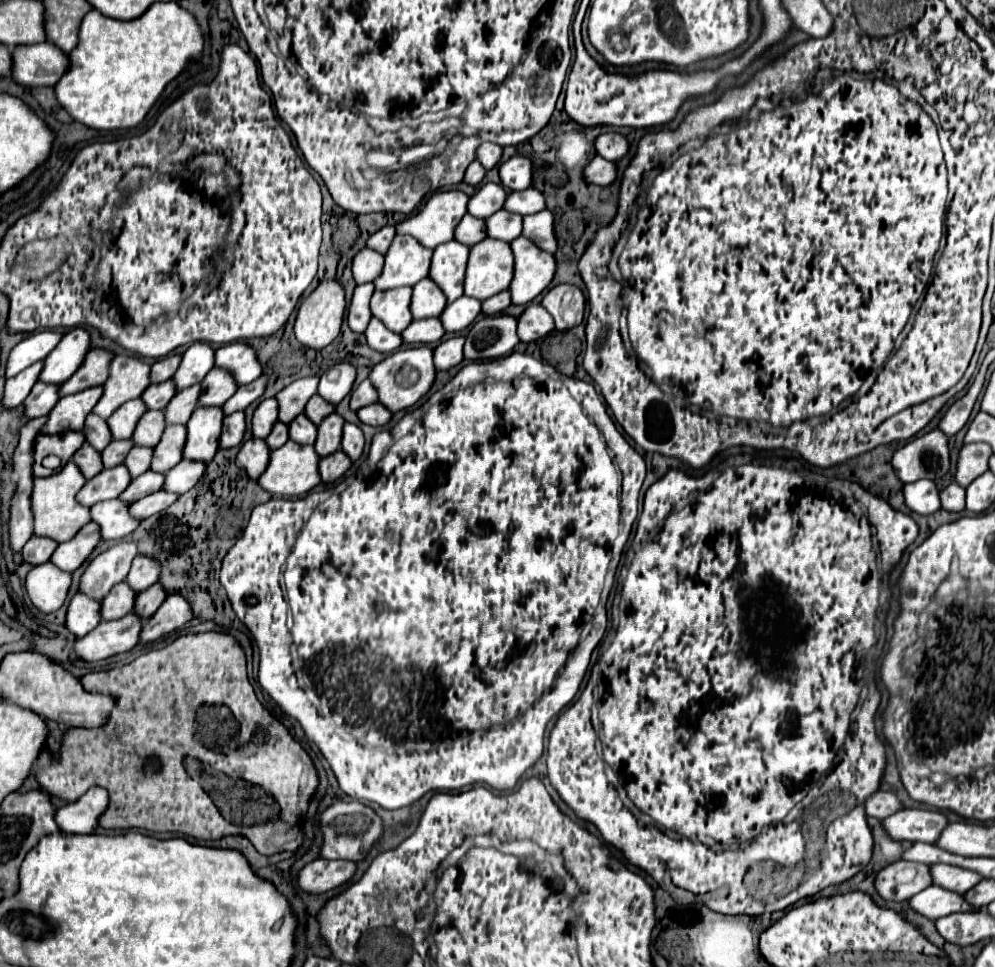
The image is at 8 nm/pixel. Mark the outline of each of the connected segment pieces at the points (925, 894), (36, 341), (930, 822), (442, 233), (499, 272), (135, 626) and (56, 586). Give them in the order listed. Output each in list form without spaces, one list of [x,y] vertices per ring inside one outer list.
[[[934,885],[916,893],[908,903],[910,903],[910,909],[914,909],[916,913],[932,921],[956,911],[976,911],[962,899],[962,895],[946,891],[942,887],[934,887]]]
[[[40,331],[28,335],[24,341],[20,341],[8,355],[6,361],[6,377],[14,377],[16,373],[24,371],[36,361],[42,361],[60,341],[60,333],[56,331]]]
[[[902,809],[900,813],[892,813],[892,817],[882,819],[880,825],[894,841],[932,843],[946,827],[946,817],[940,811]]]
[[[436,191],[436,193],[432,193],[432,197],[424,203],[424,207],[416,215],[410,215],[404,221],[396,223],[396,233],[412,235],[412,237],[416,237],[416,241],[420,241],[420,245],[434,249],[440,243],[452,241],[454,227],[460,221],[460,217],[464,217],[464,213],[466,213],[466,203],[468,203],[468,195],[464,195],[462,191]]]
[[[486,237],[470,247],[468,271],[464,275],[464,295],[484,301],[504,289],[512,281],[514,257],[510,245]]]
[[[128,613],[116,621],[102,621],[92,633],[74,641],[74,657],[82,661],[100,661],[124,651],[130,651],[138,643],[142,619]]]
[[[46,561],[28,571],[24,585],[32,605],[40,613],[54,613],[62,607],[66,599],[70,587],[70,573],[64,573],[50,561]]]

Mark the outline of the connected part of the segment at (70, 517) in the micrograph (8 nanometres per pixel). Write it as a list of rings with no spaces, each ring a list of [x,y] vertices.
[[[66,463],[58,473],[52,473],[50,477],[42,477],[42,479],[34,479],[34,489],[30,495],[30,505],[32,505],[32,513],[34,513],[34,535],[36,537],[48,537],[52,541],[68,541],[76,535],[76,531],[86,525],[90,521],[88,509],[78,505],[74,495],[78,493],[78,489],[86,483],[86,479],[82,477],[82,473],[78,471],[78,467],[74,463]]]

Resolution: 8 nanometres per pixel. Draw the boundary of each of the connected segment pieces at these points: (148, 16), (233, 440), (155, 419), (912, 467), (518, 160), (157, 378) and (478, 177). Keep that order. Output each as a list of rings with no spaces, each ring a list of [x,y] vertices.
[[[152,3],[152,5],[146,9],[146,13],[144,13],[142,17],[136,17],[136,19],[132,19],[132,21],[110,19],[110,17],[102,15],[100,11],[92,9],[92,11],[86,13],[84,19],[80,21],[80,27],[78,27],[78,43],[76,43],[76,47],[68,53],[68,59],[70,59],[68,69],[66,69],[66,73],[60,77],[60,81],[54,85],[56,101],[58,101],[58,105],[60,105],[74,121],[78,121],[78,123],[82,123],[82,125],[86,125],[86,127],[90,127],[90,129],[106,129],[106,131],[108,131],[108,129],[130,129],[130,127],[136,127],[136,125],[146,117],[146,113],[150,111],[150,107],[154,105],[154,101],[160,97],[160,93],[164,91],[166,83],[172,81],[172,79],[184,69],[184,65],[186,65],[186,61],[188,61],[190,57],[198,57],[200,51],[202,51],[202,47],[204,47],[204,37],[202,37],[202,33],[200,33],[200,27],[198,27],[196,19],[194,19],[188,11],[184,11],[180,5],[176,5],[176,3]]]
[[[242,411],[224,417],[220,447],[236,447],[236,445],[240,445],[242,437],[244,437],[244,429],[246,429],[246,421],[244,421]]]
[[[146,411],[144,417],[140,417],[140,425],[136,425],[132,441],[134,445],[148,445],[154,447],[160,441],[160,435],[164,431],[164,415],[162,411]]]
[[[940,429],[924,433],[892,455],[892,467],[902,483],[938,479],[950,467],[948,439]]]
[[[514,155],[508,161],[500,163],[500,181],[510,191],[522,191],[530,187],[532,181],[532,167],[530,161],[522,155]]]
[[[170,355],[170,357],[156,361],[150,369],[150,383],[168,381],[174,375],[174,371],[178,369],[178,365],[180,365],[180,355]]]
[[[472,161],[472,163],[468,165],[466,173],[464,173],[464,183],[468,183],[468,185],[478,185],[478,183],[484,179],[484,175],[486,175],[484,167],[482,167],[478,161]]]

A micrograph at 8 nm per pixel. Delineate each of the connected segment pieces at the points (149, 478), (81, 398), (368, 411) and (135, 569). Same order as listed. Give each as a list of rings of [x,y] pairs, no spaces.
[[[148,471],[148,473],[142,473],[140,477],[132,479],[132,483],[128,485],[128,489],[124,489],[124,493],[120,493],[118,499],[122,499],[124,503],[134,503],[150,493],[156,493],[160,491],[164,483],[164,475],[162,473],[154,473],[154,471]]]
[[[90,387],[74,395],[62,397],[54,407],[52,413],[48,413],[48,421],[40,429],[40,433],[56,435],[64,431],[82,431],[86,415],[92,411],[96,401],[100,399],[102,389]]]
[[[372,403],[372,405],[368,405],[368,407],[362,407],[362,409],[358,409],[356,413],[358,413],[358,419],[360,419],[362,423],[372,425],[372,427],[382,427],[382,425],[386,425],[386,423],[390,421],[390,417],[392,417],[392,413],[390,413],[384,405],[380,405],[380,403]]]
[[[136,557],[128,571],[126,583],[132,585],[132,589],[136,589],[136,593],[140,593],[140,591],[148,589],[150,585],[154,585],[158,581],[158,575],[160,575],[158,561],[150,559],[150,557]]]

